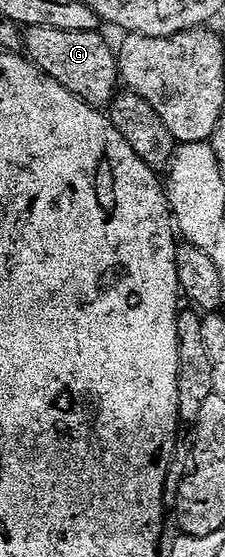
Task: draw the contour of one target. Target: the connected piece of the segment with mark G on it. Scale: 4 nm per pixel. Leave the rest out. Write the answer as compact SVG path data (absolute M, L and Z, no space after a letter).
M37 24L22 31L22 49L31 63L53 76L61 88L69 88L73 96L85 100L90 106L103 108L115 97L121 79L116 51L112 43L110 46L101 35L99 30L49 28L45 24Z

